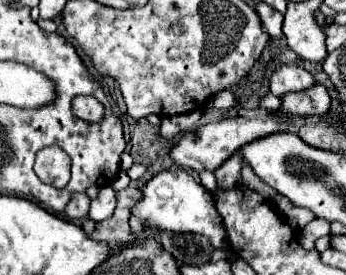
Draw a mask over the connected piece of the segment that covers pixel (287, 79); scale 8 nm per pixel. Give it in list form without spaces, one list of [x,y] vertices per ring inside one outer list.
[[[281,64],[271,74],[269,90],[275,96],[283,96],[287,92],[305,90],[307,86],[313,86],[313,84],[315,84],[315,80],[305,68],[301,68],[297,64]]]

